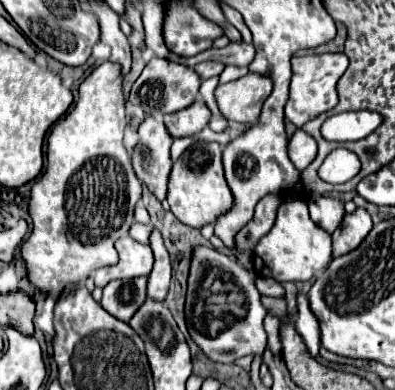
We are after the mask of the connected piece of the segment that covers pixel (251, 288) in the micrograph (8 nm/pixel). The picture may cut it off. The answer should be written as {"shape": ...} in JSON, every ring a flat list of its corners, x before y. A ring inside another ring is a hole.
{"shape":[[198,245,192,249,184,313,192,341,214,363,234,363,244,355,260,355,266,349,262,321,268,311,262,307,256,275,214,247]]}

